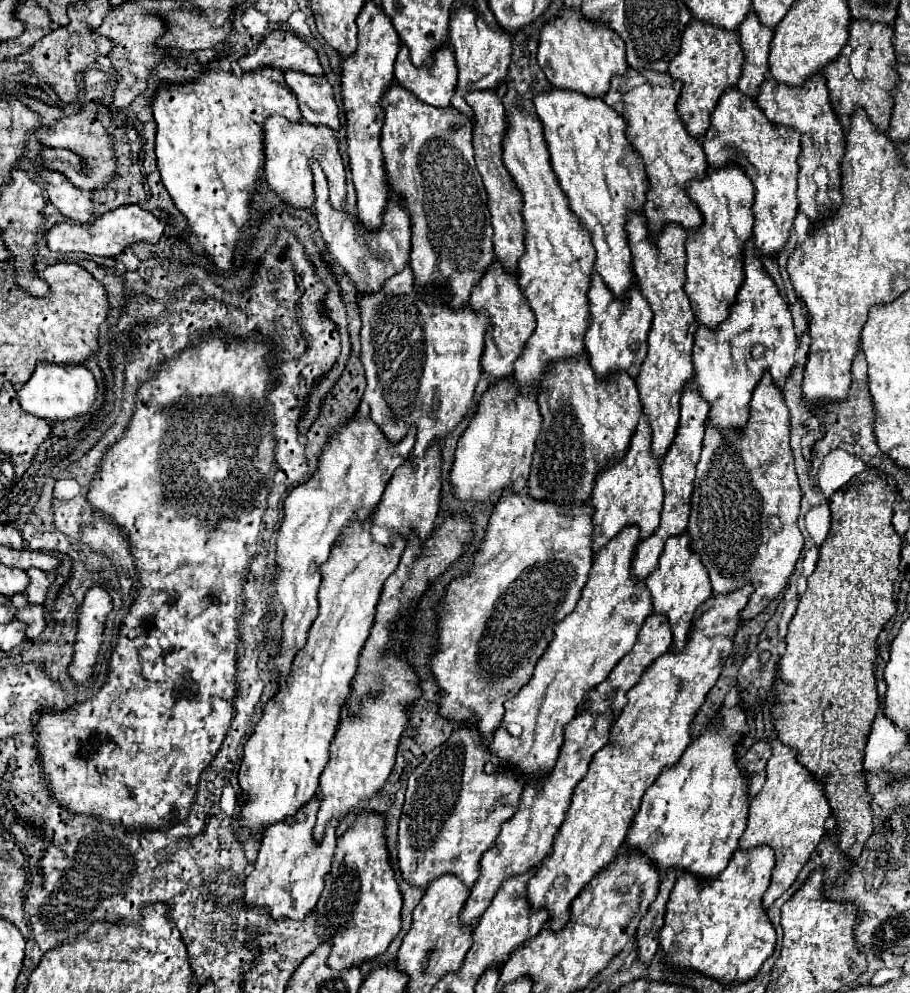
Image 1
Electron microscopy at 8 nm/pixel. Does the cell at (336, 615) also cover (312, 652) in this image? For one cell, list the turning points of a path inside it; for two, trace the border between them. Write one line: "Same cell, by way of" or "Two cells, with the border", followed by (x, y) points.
Same cell, by way of (321, 632)

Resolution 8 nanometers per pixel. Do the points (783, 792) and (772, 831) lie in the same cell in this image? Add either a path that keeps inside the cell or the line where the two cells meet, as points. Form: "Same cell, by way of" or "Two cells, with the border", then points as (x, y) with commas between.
Same cell, by way of (774, 821)

